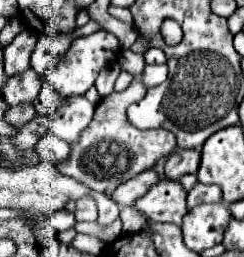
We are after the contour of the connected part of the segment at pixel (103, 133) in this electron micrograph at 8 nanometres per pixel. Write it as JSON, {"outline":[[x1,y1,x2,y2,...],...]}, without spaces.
{"outline":[[123,49,119,53,119,63,125,71,129,71,135,79,125,91,113,91,105,99,101,99,95,107,93,121,87,125,83,135,79,137,79,143,71,145,71,153,65,161,59,163,59,171,67,177,77,179,79,183,87,185,93,191,105,191,111,183,111,193,117,189,117,185,125,183,127,179,139,175,141,171,147,171,155,167,161,159,165,159,175,149,175,135,167,129,137,129,127,121,127,107,131,103,137,103,145,97,145,89,141,85,141,73,145,67,143,55,133,53,129,49]]}

